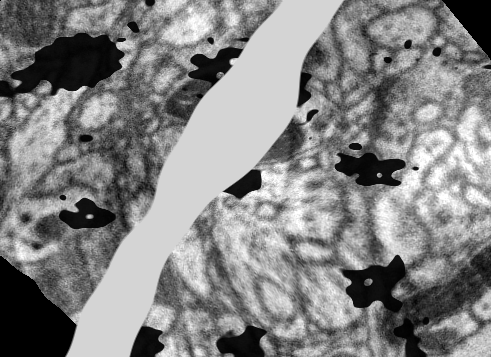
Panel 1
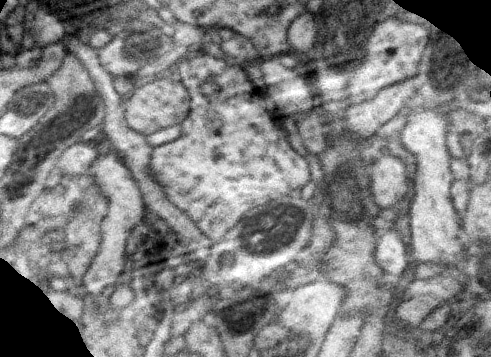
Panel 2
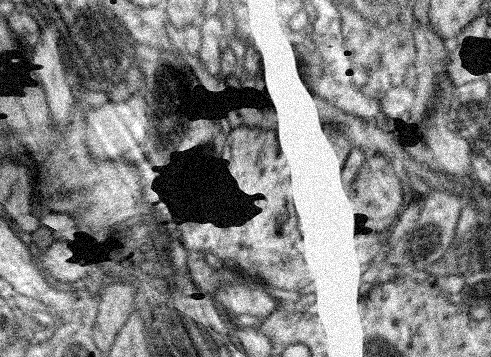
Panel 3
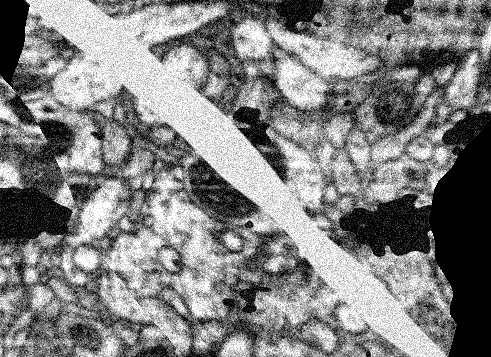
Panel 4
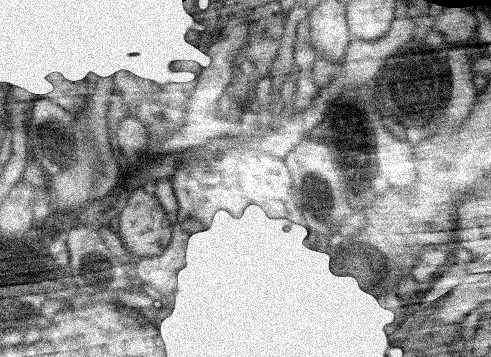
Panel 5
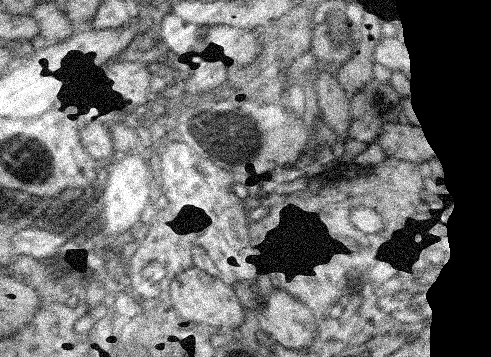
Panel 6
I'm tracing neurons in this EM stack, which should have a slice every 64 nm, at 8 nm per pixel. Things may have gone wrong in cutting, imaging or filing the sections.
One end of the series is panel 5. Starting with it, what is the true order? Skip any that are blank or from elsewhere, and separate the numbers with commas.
5, 3, 2, 1, 4, 6

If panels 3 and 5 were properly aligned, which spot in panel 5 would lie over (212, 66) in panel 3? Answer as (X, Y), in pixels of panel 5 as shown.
(306, 101)

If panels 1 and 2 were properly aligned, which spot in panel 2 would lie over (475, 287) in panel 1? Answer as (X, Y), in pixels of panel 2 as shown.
(18, 159)

